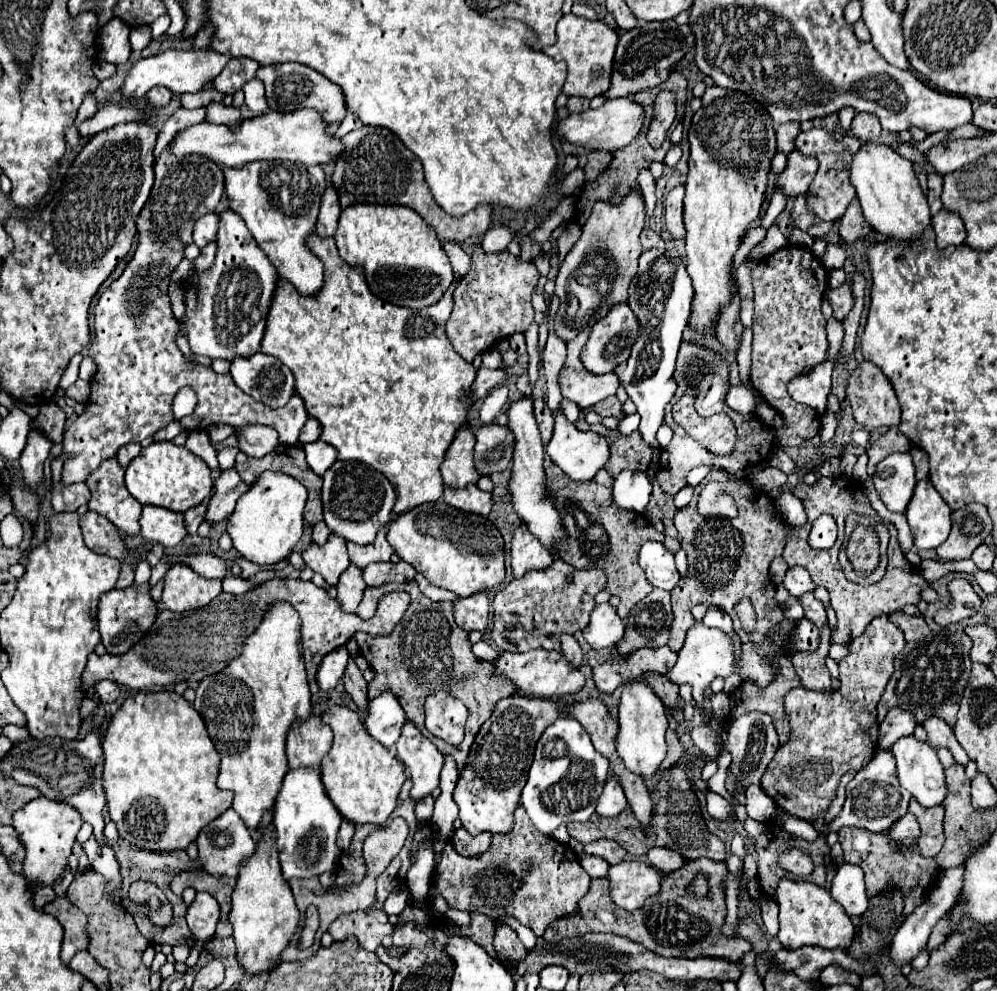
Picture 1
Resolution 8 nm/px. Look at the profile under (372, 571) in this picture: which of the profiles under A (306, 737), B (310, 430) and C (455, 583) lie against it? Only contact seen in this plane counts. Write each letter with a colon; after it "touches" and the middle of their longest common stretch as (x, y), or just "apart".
A: apart
B: apart
C: touches (410, 564)

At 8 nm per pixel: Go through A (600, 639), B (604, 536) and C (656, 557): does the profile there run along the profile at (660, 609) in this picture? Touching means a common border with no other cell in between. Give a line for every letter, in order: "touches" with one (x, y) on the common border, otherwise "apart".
A: touches (624, 632)
B: touches (637, 603)
C: touches (661, 589)

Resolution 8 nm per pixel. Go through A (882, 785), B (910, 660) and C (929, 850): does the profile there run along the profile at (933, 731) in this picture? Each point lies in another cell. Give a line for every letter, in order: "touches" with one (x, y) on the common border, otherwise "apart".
A: apart
B: touches (941, 719)
C: apart

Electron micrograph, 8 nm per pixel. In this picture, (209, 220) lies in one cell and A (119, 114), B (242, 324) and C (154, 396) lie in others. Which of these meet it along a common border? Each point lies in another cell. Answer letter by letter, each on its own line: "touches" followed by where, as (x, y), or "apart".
A: apart
B: touches (218, 228)
C: touches (195, 224)

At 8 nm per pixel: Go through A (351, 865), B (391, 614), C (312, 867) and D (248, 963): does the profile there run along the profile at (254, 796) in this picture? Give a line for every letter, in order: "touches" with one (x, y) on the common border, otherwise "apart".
A: apart
B: touches (256, 630)
C: touches (280, 789)
D: touches (261, 818)

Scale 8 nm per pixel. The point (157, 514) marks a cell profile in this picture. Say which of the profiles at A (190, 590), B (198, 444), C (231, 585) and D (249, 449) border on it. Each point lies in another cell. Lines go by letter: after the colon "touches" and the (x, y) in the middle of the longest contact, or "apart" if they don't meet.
A: apart
B: apart
C: apart
D: apart

